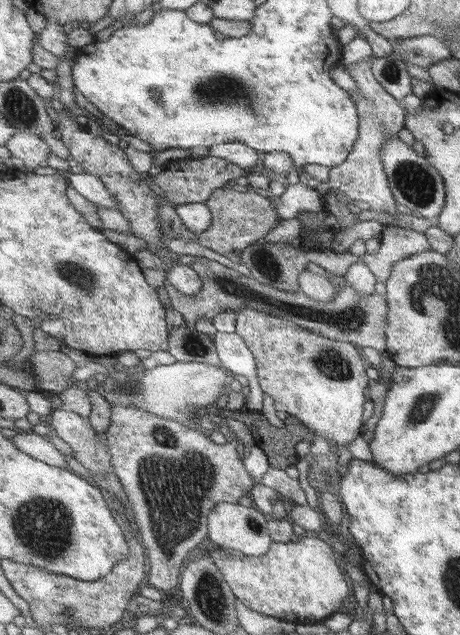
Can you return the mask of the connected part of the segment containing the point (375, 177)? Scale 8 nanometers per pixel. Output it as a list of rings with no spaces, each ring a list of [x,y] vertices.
[[[372,56],[368,62],[358,62],[347,66],[350,75],[358,82],[358,90],[350,90],[348,93],[352,95],[356,107],[358,107],[358,115],[360,115],[360,136],[356,140],[353,150],[341,164],[340,167],[334,167],[330,172],[329,184],[336,190],[342,190],[346,196],[367,202],[369,206],[377,211],[388,213],[388,226],[398,226],[396,224],[396,215],[405,211],[396,202],[394,192],[392,192],[391,184],[386,173],[384,160],[382,160],[382,147],[386,145],[386,139],[390,135],[400,132],[404,128],[406,122],[406,109],[403,104],[392,96],[388,89],[384,88],[375,78],[372,63],[375,56]]]

